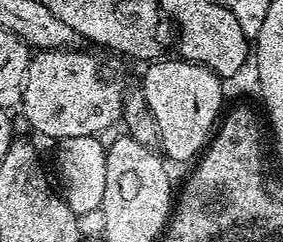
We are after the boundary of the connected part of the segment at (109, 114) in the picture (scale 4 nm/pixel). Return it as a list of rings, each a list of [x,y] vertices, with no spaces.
[[[43,50],[31,57],[22,85],[20,111],[36,133],[53,140],[72,136],[102,136],[114,121],[117,123],[121,119],[124,105],[121,80],[114,75],[108,63],[101,62],[94,54],[86,53],[82,50]]]

